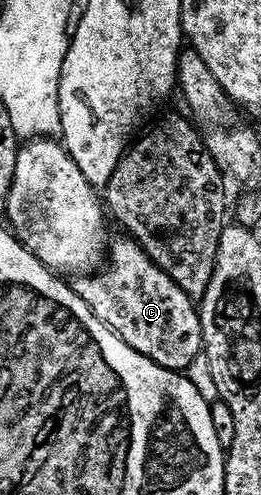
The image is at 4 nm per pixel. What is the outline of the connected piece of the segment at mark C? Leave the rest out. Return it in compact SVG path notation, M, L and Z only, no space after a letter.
M119 237L113 242L111 239L102 268L71 279L72 290L86 304L86 308L90 308L90 312L94 312L94 316L98 316L98 320L109 326L122 341L130 344L134 352L142 352L142 356L154 360L154 364L167 370L187 371L191 361L202 352L204 345L197 303L186 292L182 292L182 288L178 288L178 284L174 284L174 280L170 280L170 276L166 276L166 272L162 272L158 264L154 264L154 260L144 255L143 248L134 239Z

